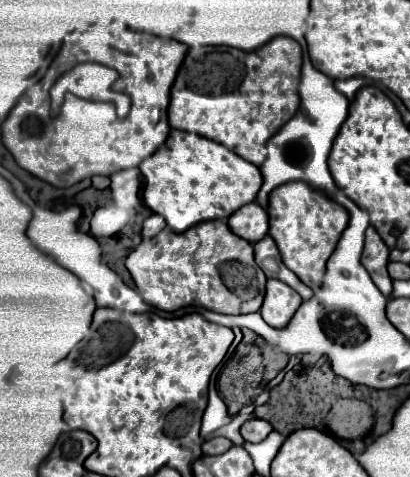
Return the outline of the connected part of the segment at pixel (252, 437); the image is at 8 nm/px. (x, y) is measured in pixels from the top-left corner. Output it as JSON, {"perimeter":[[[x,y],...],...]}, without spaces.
{"perimeter":[[[252,417],[248,419],[242,427],[240,427],[240,433],[246,441],[250,443],[258,443],[262,439],[266,439],[266,435],[272,431],[272,425],[264,419],[258,419],[258,417]]]}

